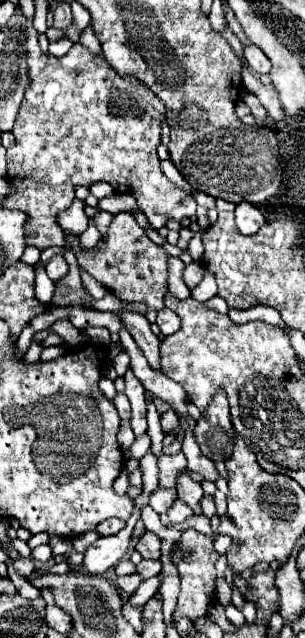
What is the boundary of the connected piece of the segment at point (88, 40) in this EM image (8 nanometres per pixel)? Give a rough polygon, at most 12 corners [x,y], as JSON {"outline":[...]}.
{"outline":[[92,25],[82,31],[80,43],[92,53],[100,53],[100,43]]}

